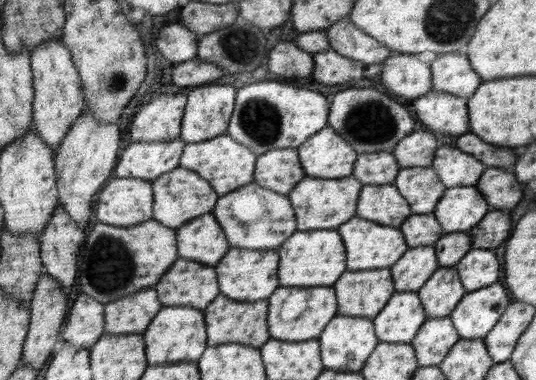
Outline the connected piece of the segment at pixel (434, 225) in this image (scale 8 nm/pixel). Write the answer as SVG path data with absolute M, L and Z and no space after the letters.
M413 214L400 227L412 248L435 246L444 236L444 229L434 214Z

